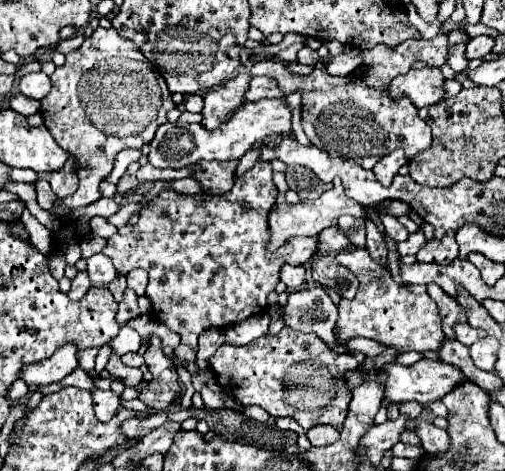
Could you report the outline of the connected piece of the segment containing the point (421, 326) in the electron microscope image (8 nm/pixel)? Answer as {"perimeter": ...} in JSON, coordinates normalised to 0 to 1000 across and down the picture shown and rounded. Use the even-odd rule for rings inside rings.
{"perimeter":[[[681,529],[665,541],[669,558],[689,567],[713,597],[701,635],[677,635],[669,648],[669,724],[697,715],[729,715],[756,724],[792,745],[851,745],[871,741],[879,728],[875,677],[863,643],[844,622],[844,605],[788,605],[772,575],[749,563],[725,529]]]}

